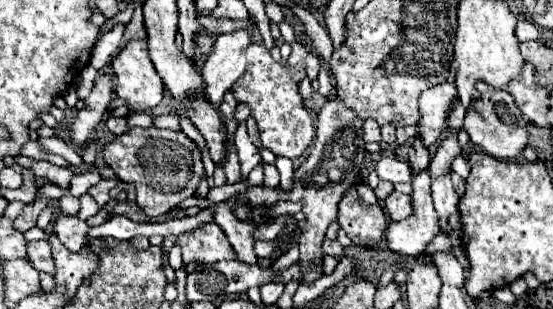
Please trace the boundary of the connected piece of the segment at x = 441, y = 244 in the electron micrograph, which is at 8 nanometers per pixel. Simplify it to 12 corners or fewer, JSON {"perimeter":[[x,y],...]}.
{"perimeter":[[438,234],[428,248],[428,254],[450,250],[450,238]]}

